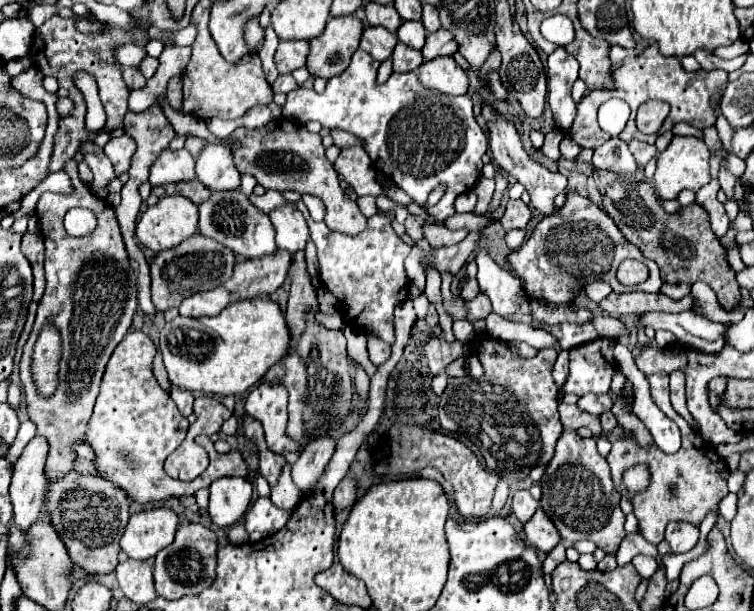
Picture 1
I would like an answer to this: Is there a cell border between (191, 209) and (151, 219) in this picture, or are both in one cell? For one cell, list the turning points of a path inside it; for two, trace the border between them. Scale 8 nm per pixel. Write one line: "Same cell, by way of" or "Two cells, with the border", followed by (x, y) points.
Same cell, by way of (171, 217)

